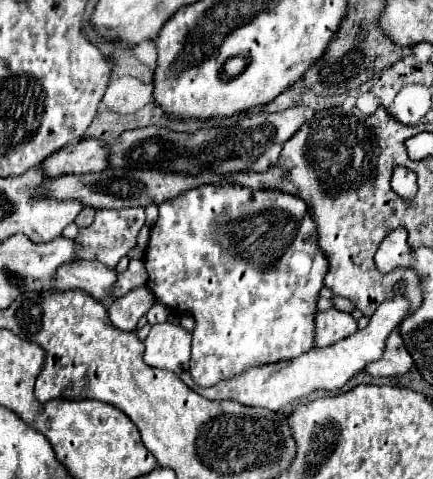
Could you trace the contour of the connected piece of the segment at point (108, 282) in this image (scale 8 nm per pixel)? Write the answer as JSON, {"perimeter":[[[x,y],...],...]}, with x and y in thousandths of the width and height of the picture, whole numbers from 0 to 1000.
{"perimeter":[[[178,543],[178,551],[150,551],[150,559],[132,559],[132,601],[136,605],[196,605],[215,622],[238,626],[252,618],[261,589],[266,589],[266,568],[233,555],[215,551],[215,543]]]}

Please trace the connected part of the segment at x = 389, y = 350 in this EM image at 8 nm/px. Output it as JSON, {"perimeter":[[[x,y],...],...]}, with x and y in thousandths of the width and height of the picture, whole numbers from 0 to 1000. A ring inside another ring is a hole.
{"perimeter":[[[912,689],[889,718],[889,735],[880,752],[848,760],[843,777],[857,785],[931,785],[945,768],[949,768],[949,752],[945,756],[935,752],[935,722],[921,701],[921,689]]]}

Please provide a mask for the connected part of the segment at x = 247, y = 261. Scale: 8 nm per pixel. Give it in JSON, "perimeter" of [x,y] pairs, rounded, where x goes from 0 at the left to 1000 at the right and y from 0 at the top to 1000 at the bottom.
{"perimeter":[[[473,384],[460,392],[432,397],[400,418],[381,418],[367,430],[367,459],[349,476],[344,514],[335,526],[335,559],[344,568],[339,597],[363,618],[363,626],[390,643],[404,643],[409,651],[436,647],[450,664],[436,777],[441,777],[441,789],[450,793],[450,802],[460,802],[460,806],[497,806],[506,793],[547,785],[584,760],[630,760],[644,752],[672,752],[672,747],[686,747],[691,739],[714,735],[723,727],[732,622],[737,622],[737,605],[746,601],[746,580],[760,564],[760,547],[755,547],[755,534],[746,530],[746,522],[732,514],[732,472],[727,472],[723,455],[714,451],[709,426],[691,409],[644,401],[644,397],[580,397],[580,392],[566,392],[552,384],[520,384],[520,388]]]}

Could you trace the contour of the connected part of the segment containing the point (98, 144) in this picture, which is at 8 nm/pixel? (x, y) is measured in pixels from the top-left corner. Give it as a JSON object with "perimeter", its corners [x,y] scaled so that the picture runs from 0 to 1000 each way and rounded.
{"perimeter":[[[182,292],[178,301],[155,301],[141,317],[122,317],[95,338],[99,367],[145,367],[145,363],[206,363],[238,359],[247,338],[247,313],[233,292]]]}

